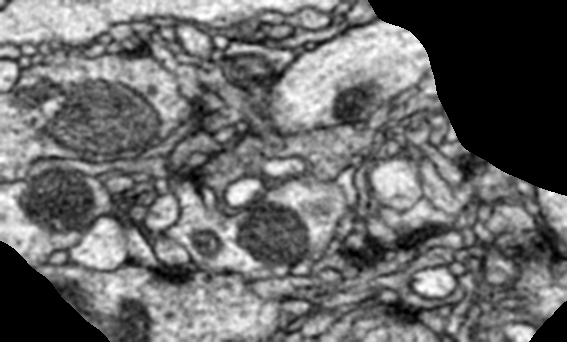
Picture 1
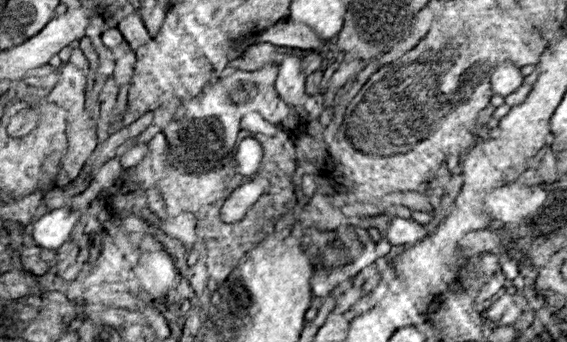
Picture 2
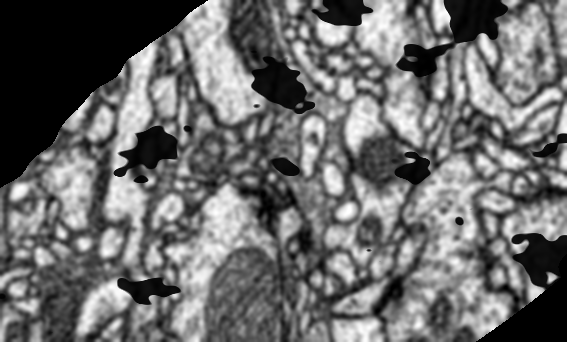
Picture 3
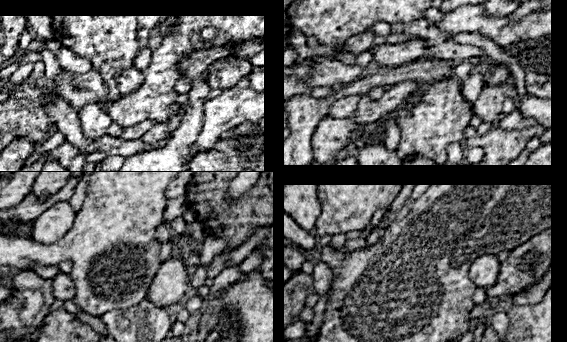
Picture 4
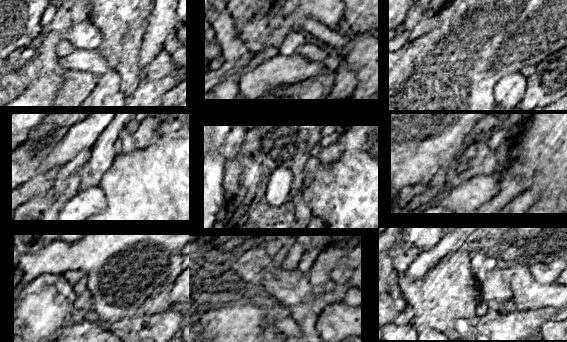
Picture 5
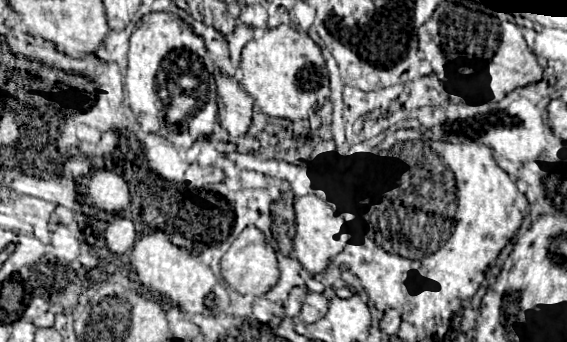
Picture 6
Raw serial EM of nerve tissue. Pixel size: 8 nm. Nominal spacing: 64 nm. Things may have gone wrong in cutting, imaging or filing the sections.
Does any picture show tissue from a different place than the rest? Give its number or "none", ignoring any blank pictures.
6

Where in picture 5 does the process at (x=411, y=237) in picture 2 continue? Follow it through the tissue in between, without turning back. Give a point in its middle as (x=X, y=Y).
(x=425, y=234)

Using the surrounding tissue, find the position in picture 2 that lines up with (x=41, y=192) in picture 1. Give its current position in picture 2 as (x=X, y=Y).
(x=401, y=11)

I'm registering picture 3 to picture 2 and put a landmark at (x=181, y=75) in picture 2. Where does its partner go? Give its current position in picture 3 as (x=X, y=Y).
(x=439, y=202)

